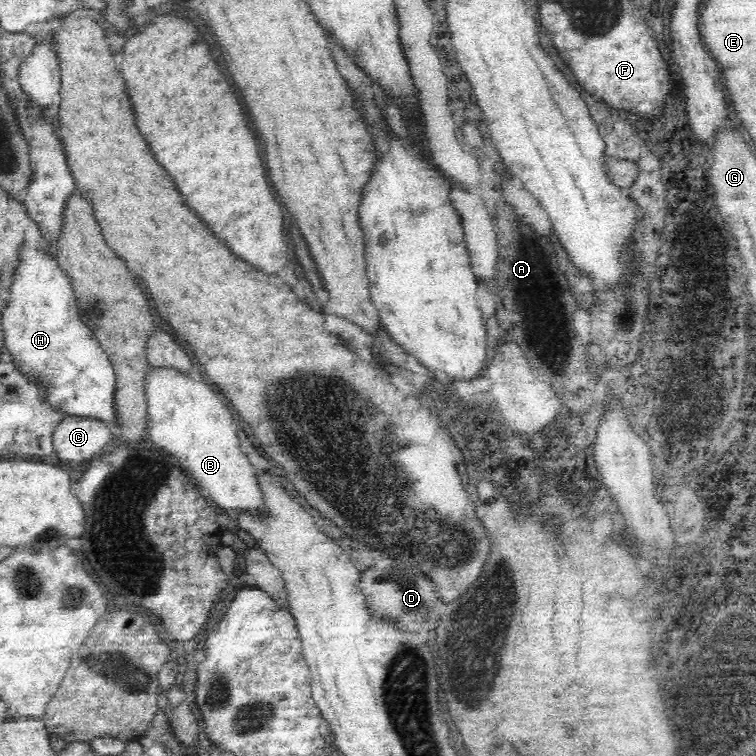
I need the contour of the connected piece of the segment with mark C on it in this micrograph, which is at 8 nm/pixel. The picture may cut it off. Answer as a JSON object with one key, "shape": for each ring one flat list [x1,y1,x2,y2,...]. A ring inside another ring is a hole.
{"shape":[[66,415,55,428,52,439,59,463,74,466,106,451,110,429,100,419]]}

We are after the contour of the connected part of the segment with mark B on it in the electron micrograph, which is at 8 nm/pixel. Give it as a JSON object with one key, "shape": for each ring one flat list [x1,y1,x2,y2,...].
{"shape":[[149,365,143,376,144,392,147,400,148,441,172,454,182,470,194,481,199,493,219,510,237,513,239,510,261,510,261,492,256,482,254,467,240,450,236,424,228,411,226,400,208,382,194,380,189,373,176,367]]}

